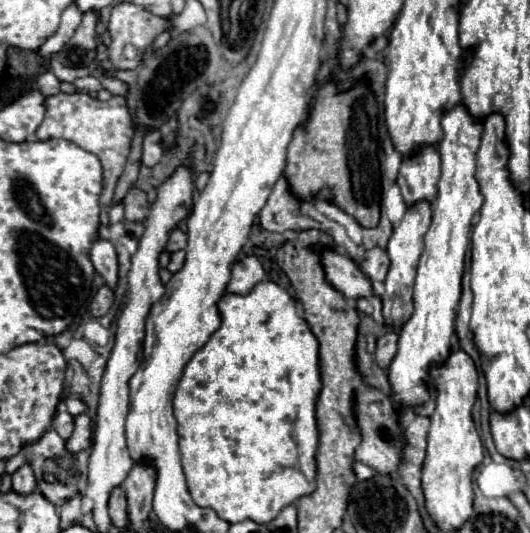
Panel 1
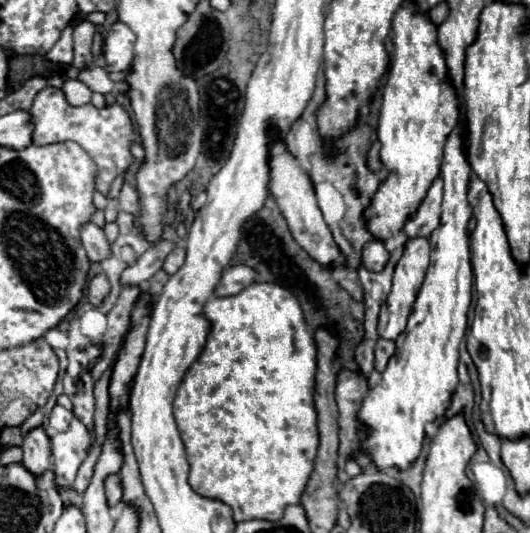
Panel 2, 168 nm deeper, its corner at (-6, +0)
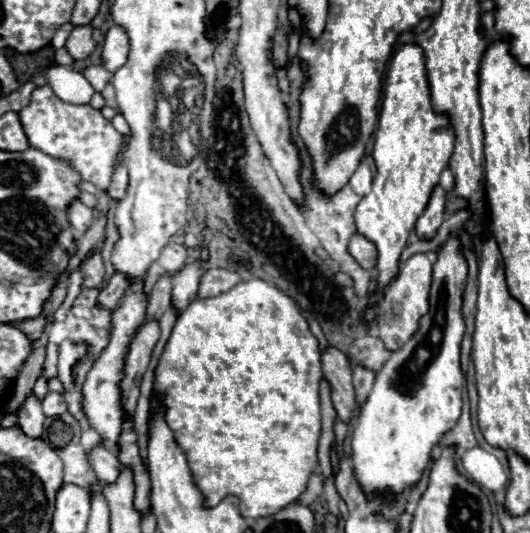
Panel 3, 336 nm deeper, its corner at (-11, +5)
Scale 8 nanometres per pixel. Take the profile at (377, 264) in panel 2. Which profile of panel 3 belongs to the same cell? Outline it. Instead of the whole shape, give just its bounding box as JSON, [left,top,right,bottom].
[348,233,376,269]

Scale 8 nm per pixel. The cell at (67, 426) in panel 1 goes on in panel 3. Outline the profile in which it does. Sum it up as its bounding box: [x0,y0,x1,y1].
[42,391,68,417]

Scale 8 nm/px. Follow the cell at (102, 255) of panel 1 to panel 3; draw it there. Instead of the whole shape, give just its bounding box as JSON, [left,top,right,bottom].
[68,199,92,233]

